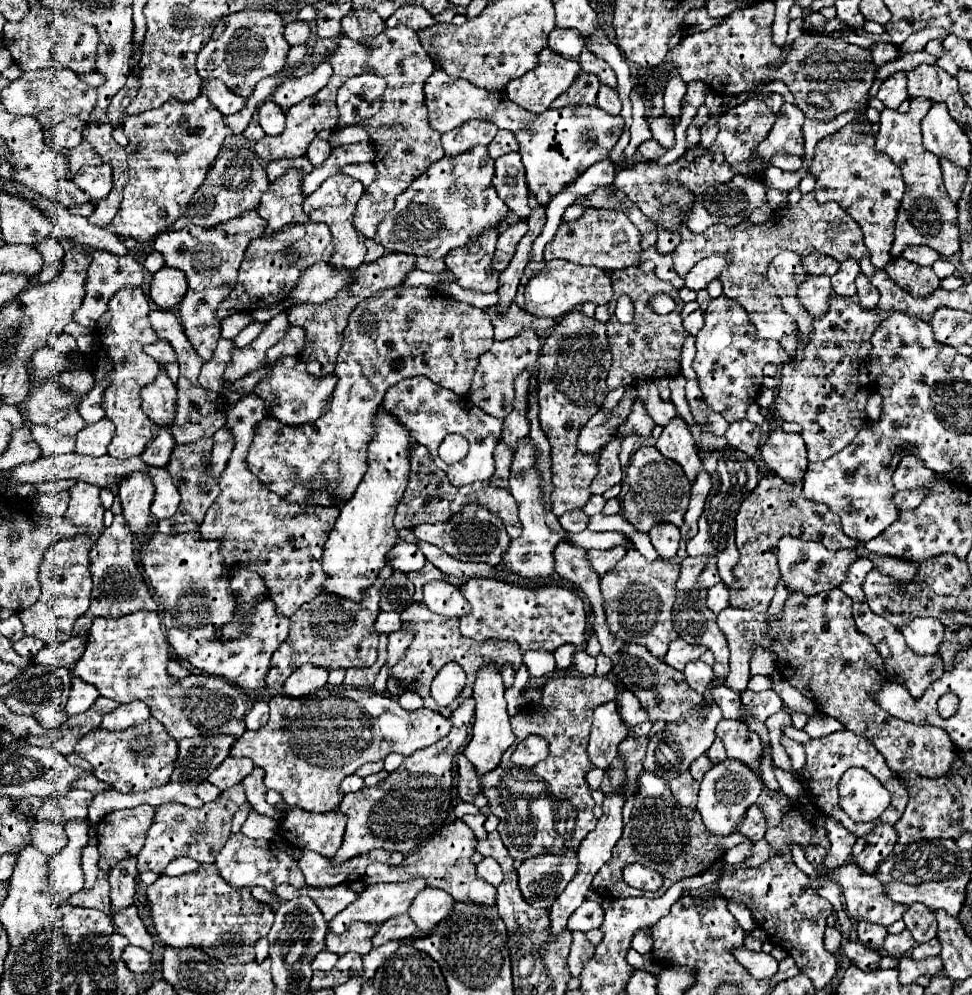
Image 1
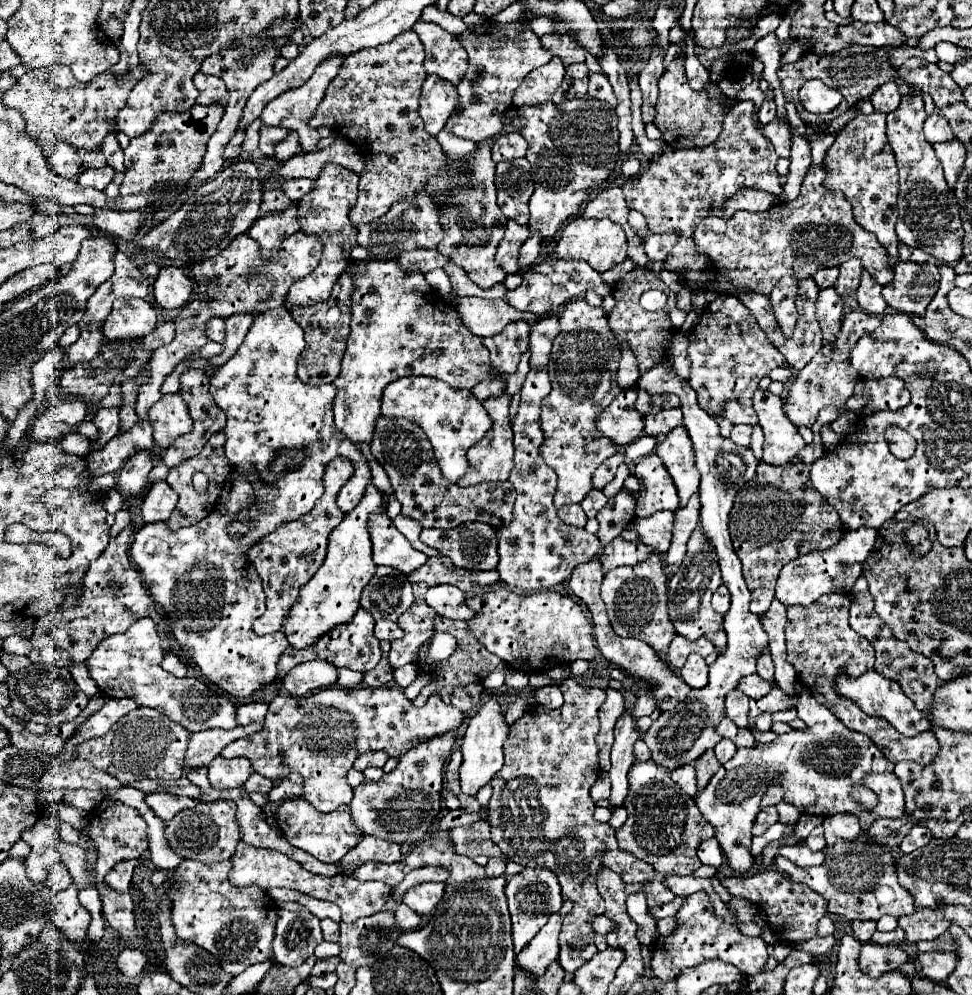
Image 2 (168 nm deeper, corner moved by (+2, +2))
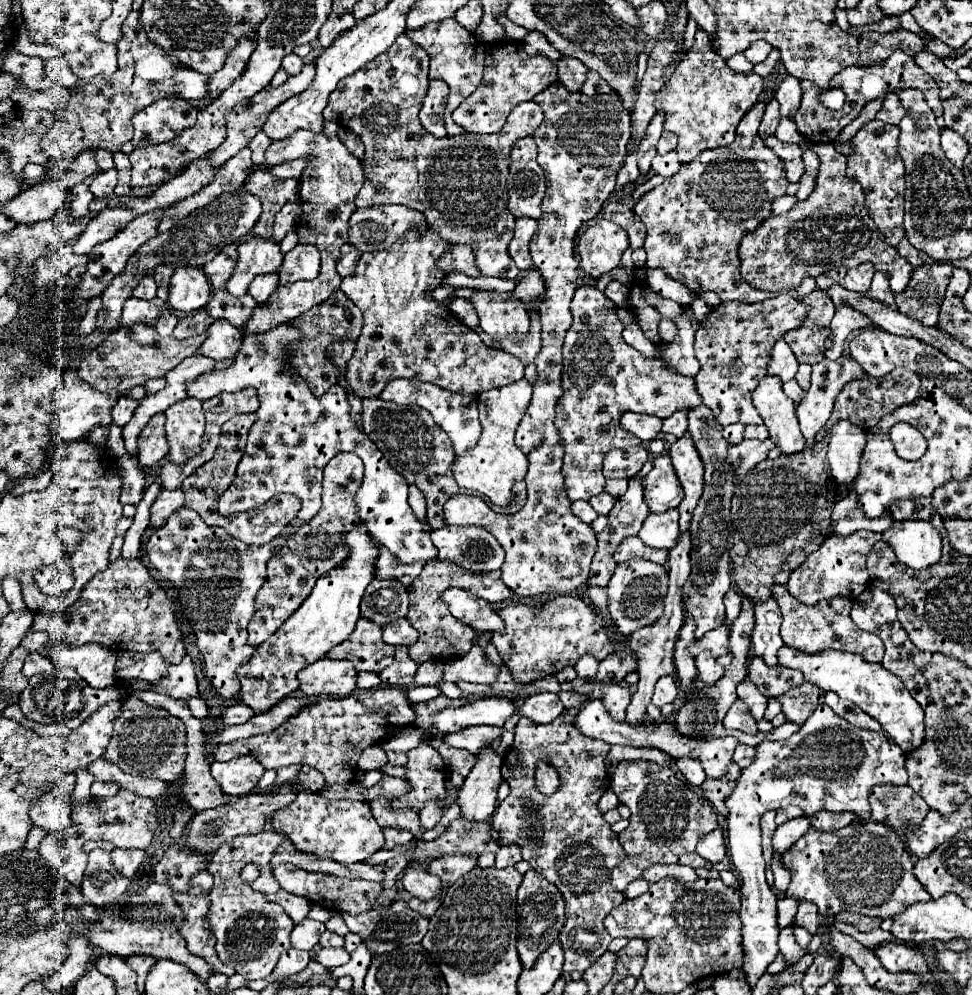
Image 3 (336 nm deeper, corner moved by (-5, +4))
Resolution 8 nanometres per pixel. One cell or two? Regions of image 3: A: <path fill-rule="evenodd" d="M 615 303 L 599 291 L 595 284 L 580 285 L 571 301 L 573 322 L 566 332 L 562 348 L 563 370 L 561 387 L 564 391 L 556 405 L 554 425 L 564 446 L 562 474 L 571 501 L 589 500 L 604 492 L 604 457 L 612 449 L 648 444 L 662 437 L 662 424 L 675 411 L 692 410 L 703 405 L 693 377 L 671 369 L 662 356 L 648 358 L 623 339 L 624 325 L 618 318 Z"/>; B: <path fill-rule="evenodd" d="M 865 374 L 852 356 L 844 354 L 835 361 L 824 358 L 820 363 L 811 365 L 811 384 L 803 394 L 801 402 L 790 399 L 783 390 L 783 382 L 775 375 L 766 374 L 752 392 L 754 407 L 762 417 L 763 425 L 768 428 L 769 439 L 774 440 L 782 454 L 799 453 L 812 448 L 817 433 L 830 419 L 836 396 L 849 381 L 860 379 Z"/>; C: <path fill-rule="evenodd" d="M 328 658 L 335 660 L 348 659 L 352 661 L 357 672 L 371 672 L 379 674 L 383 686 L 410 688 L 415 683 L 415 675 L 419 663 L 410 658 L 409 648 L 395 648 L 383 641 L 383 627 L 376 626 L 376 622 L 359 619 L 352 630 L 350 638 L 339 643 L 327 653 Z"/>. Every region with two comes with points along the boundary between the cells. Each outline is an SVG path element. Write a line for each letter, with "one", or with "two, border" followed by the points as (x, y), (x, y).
A: two, border (663, 419), (653, 414), (631, 411), (627, 411), (620, 418), (620, 424), (642, 442)
B: two, border (796, 403), (795, 412), (801, 435), (805, 441), (805, 449)
C: two, border (395, 648), (391, 663), (379, 674)

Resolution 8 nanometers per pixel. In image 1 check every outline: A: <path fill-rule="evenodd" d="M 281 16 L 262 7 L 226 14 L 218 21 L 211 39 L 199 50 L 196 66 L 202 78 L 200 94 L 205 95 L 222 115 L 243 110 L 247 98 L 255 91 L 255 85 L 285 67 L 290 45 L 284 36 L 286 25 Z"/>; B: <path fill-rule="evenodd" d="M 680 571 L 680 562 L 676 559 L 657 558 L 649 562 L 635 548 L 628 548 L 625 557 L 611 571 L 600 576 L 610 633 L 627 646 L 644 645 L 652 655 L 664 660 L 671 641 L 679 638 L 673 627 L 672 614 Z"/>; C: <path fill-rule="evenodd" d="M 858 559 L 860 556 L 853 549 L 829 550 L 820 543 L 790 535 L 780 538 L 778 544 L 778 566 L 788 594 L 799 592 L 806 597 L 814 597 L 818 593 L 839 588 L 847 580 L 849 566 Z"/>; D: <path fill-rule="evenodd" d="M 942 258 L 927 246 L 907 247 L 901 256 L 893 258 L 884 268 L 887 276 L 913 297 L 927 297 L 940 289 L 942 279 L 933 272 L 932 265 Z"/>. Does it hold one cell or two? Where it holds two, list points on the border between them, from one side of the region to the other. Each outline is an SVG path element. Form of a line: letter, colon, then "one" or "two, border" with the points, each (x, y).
A: two, border (202, 79), (215, 77), (222, 80), (230, 90), (246, 98)
B: one
C: one
D: two, border (899, 256), (919, 265), (931, 266)

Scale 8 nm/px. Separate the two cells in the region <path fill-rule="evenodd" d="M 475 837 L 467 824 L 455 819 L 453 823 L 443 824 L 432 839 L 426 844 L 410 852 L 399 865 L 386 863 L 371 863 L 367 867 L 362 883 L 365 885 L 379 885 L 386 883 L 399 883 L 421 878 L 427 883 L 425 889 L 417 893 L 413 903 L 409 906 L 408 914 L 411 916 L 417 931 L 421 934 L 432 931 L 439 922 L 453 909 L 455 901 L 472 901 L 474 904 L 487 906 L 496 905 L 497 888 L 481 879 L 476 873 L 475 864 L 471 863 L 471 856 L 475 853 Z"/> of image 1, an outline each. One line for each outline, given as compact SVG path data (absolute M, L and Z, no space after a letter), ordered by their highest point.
M455 819L453 823L443 824L432 839L426 844L410 852L399 865L387 865L386 863L371 863L367 867L362 883L365 885L379 885L386 883L399 883L412 881L412 879L424 879L428 887L441 889L449 893L455 901L472 901L474 904L487 906L496 905L497 888L481 879L476 873L475 864L471 863L471 856L475 853L475 837L467 824Z
M425 886L417 893L413 903L409 906L408 914L411 916L417 931L421 934L432 931L439 922L453 909L453 897L434 887Z

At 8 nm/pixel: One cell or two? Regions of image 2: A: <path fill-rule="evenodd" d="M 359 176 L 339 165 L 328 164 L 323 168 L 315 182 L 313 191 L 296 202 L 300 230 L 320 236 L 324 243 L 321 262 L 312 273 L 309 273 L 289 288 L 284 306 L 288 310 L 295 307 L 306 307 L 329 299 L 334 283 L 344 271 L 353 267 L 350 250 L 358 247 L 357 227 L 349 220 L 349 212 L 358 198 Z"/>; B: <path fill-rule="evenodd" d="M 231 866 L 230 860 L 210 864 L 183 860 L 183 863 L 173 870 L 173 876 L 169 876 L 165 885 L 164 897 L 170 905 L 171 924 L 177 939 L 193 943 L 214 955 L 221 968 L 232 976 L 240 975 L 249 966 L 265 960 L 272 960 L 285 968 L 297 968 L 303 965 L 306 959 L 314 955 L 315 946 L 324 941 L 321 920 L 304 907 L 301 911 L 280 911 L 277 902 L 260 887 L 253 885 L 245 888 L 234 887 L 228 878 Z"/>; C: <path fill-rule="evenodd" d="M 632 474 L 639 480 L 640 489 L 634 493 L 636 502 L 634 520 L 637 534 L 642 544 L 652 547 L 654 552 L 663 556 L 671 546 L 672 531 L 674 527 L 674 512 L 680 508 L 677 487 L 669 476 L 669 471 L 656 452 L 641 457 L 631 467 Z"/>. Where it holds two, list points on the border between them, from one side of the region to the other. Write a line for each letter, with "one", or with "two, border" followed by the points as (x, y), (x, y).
A: one
B: two, border (281, 911), (275, 921), (270, 943), (272, 959)
C: two, border (673, 512), (661, 509), (648, 516), (636, 518)

